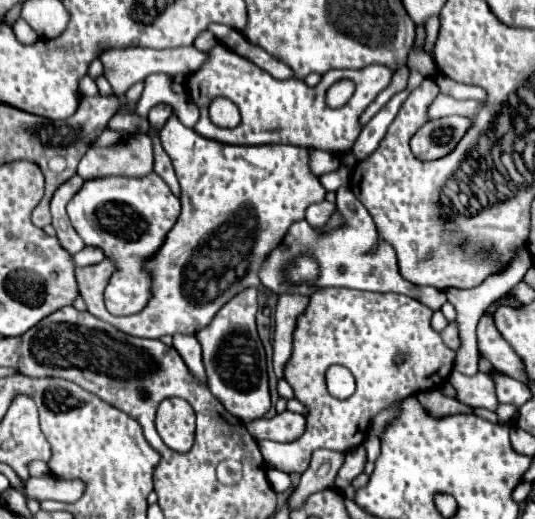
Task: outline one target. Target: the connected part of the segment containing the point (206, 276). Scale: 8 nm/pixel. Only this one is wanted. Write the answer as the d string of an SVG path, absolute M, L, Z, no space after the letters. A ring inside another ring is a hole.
M173 112L167 124L161 128L161 144L169 158L173 160L175 174L181 184L181 214L167 234L161 248L147 258L149 276L151 276L151 298L149 304L133 316L113 316L107 312L103 304L103 290L115 272L115 262L105 258L99 264L75 268L75 280L79 286L79 294L87 304L87 310L109 322L117 330L137 336L137 338L161 338L165 334L197 334L203 326L207 326L213 316L241 290L257 288L259 270L267 260L267 254L275 250L289 226L305 218L305 210L309 204L321 202L325 198L325 190L319 184L319 178L309 172L307 160L309 150L289 146L289 144L267 144L267 146L231 146L217 140L209 140L195 130L183 126Z

